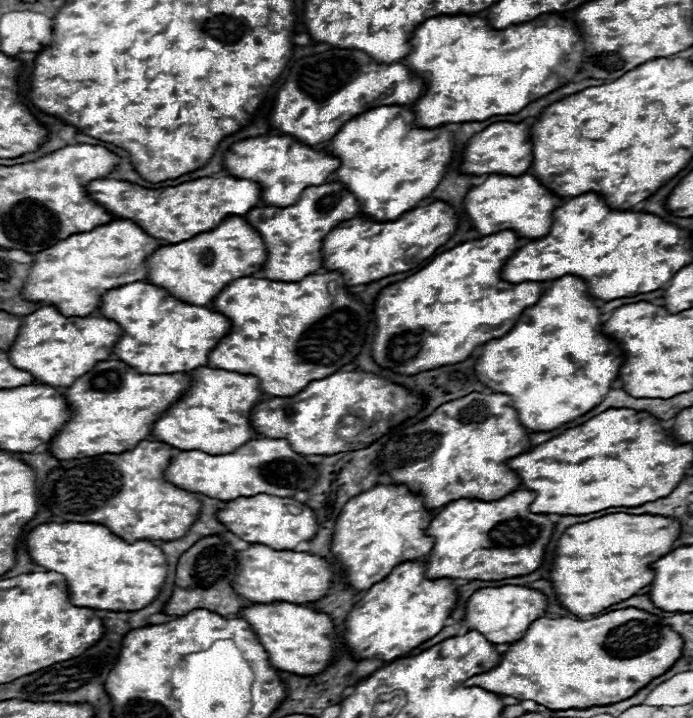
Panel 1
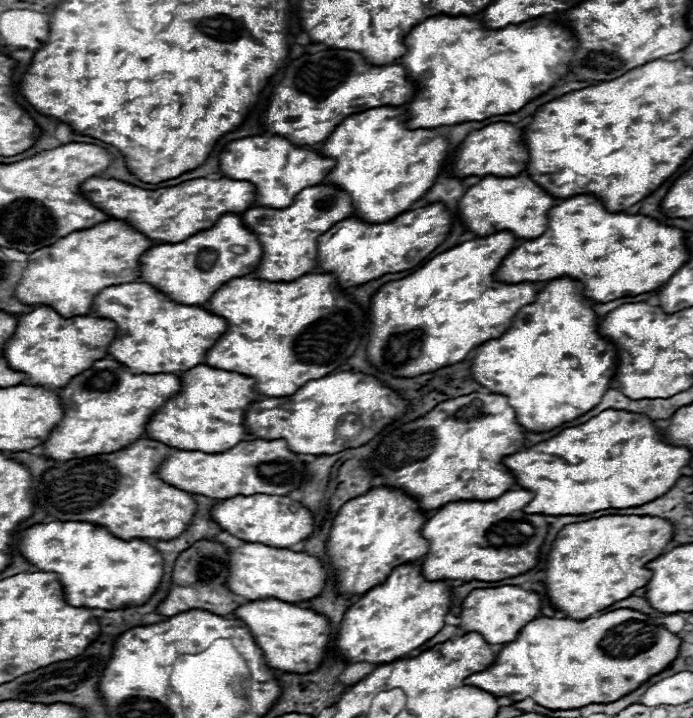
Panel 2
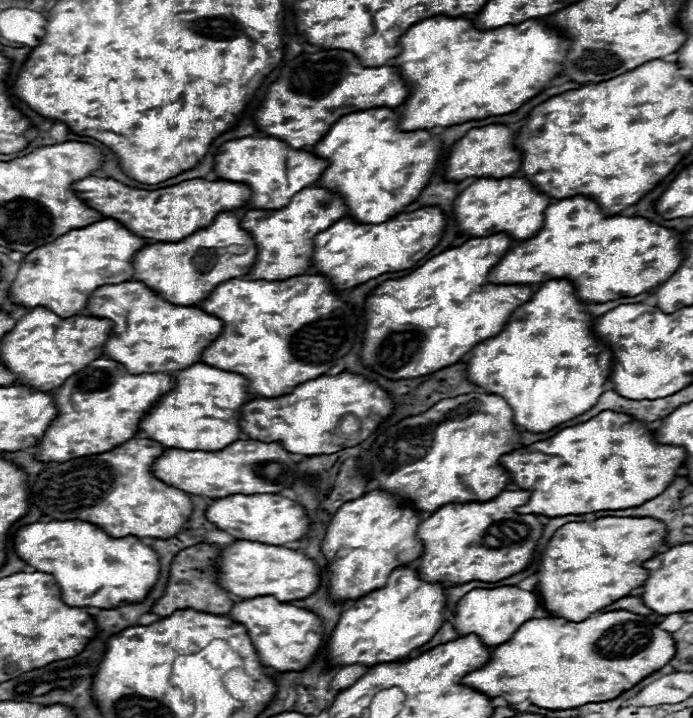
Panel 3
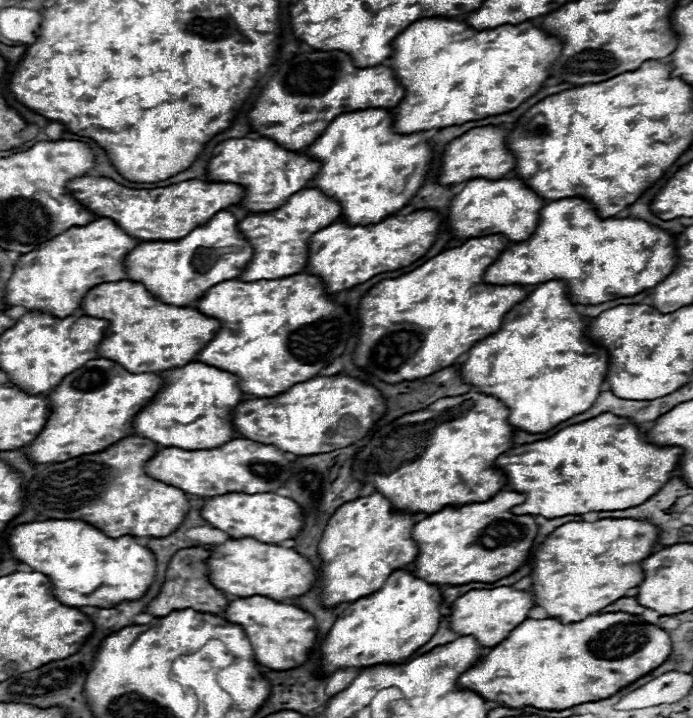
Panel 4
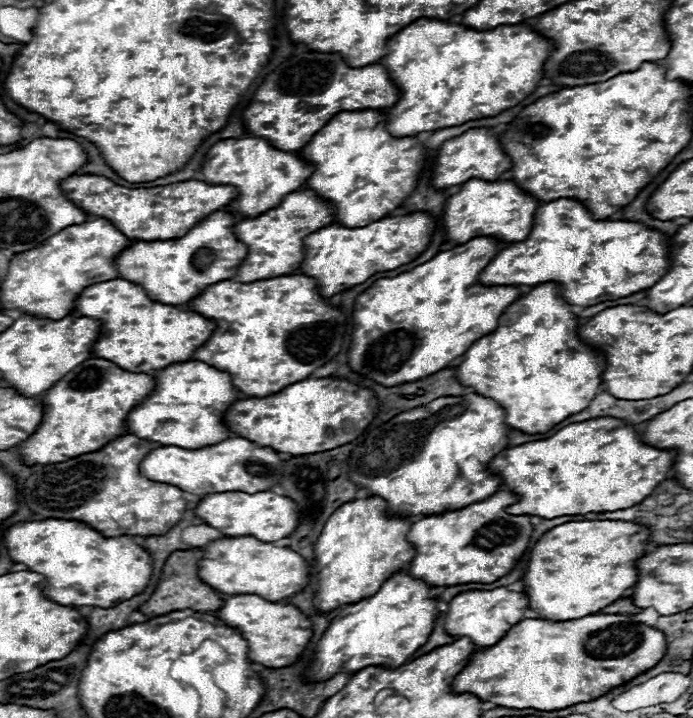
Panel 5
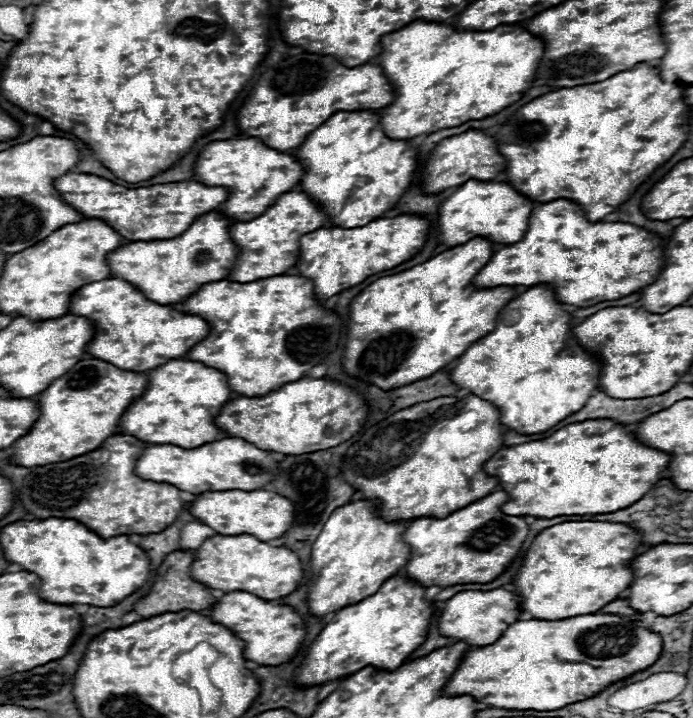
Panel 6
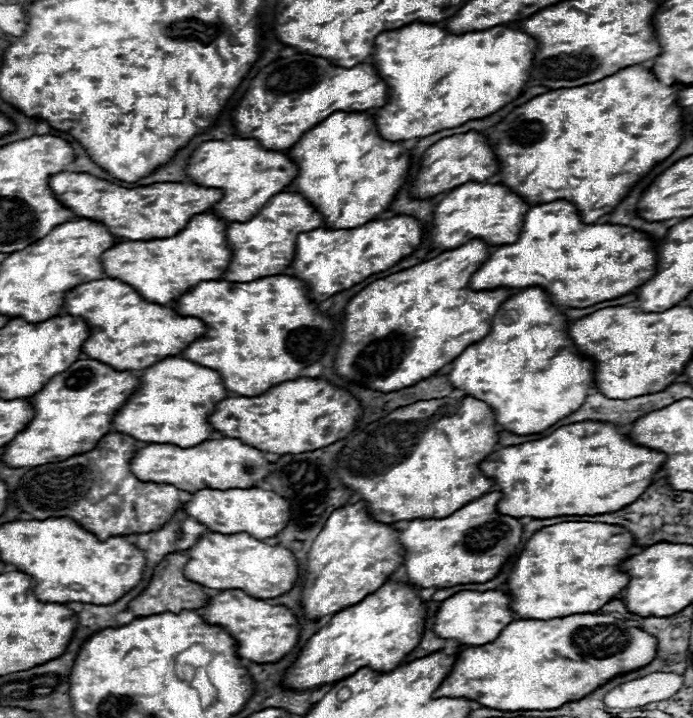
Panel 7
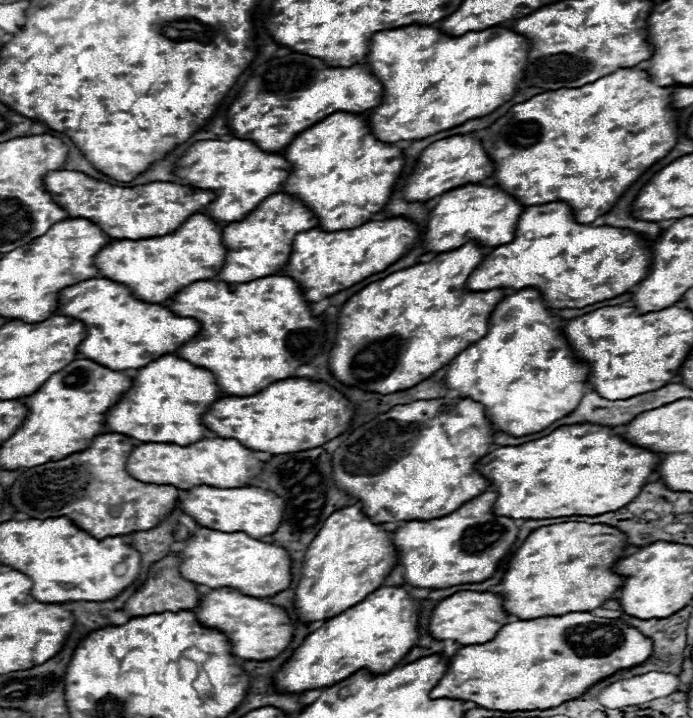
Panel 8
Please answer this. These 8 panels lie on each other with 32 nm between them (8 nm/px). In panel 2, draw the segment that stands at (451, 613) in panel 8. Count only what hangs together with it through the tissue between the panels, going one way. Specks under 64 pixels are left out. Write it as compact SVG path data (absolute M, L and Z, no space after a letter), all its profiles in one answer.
M500 586L500 588L478 588L470 592L462 602L460 628L466 632L478 632L488 644L506 644L518 636L518 630L532 622L542 612L544 600L538 592L524 590L520 586Z

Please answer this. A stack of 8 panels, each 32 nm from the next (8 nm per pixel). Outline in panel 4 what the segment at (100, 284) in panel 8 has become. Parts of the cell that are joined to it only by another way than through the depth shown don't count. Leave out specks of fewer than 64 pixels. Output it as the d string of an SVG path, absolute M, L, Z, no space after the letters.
M130 280L106 282L106 284L92 288L84 298L82 314L92 316L92 318L104 318L110 322L106 338L98 348L98 354L102 358L108 358L108 360L122 364L132 374L162 372L162 370L172 370L174 366L186 366L186 364L196 360L198 350L202 350L202 346L206 346L206 342L210 342L210 338L214 338L214 334L218 332L218 320L216 318L210 318L210 316L206 316L194 308L182 308L182 306L166 304L166 302L154 298L140 282L130 282Z

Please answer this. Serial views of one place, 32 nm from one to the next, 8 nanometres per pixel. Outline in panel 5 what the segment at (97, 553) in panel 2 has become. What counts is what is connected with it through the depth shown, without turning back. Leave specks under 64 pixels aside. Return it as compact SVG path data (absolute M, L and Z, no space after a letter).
M48 518L42 522L18 522L10 526L2 542L8 548L8 554L14 562L26 564L32 572L38 572L46 578L46 594L62 604L62 606L98 606L98 608L112 608L122 600L138 596L148 582L152 580L152 556L146 548L134 542L132 536L118 536L118 538L106 538L98 530L86 526L78 520L58 520Z

